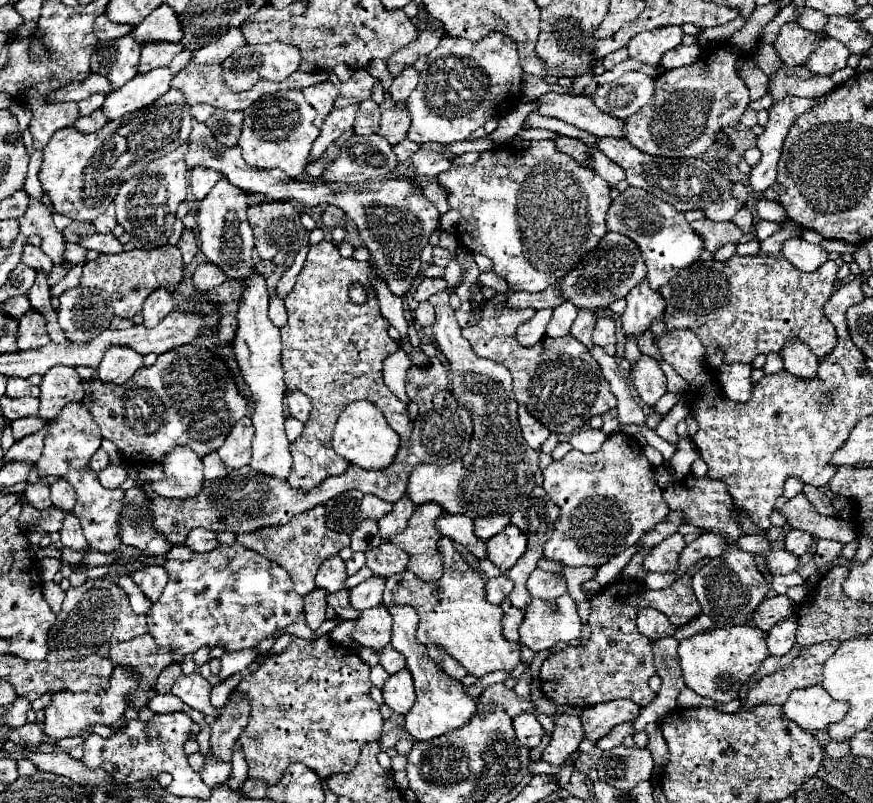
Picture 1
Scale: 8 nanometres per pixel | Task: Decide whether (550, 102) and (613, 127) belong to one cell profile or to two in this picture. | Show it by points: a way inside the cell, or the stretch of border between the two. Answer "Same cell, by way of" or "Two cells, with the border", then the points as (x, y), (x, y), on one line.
Same cell, by way of (602, 126)

